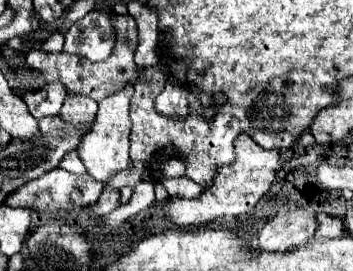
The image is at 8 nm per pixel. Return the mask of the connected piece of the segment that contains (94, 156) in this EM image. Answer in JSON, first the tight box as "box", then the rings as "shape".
{"box":[77,86,131,184],"shape":[[[125,86],[125,90],[117,92],[115,96],[109,96],[99,102],[97,118],[87,134],[79,140],[77,154],[81,162],[85,164],[87,172],[107,184],[107,178],[119,170],[123,170],[129,164],[129,132],[131,132],[131,120],[129,120],[129,100],[131,100],[131,86]]]}

